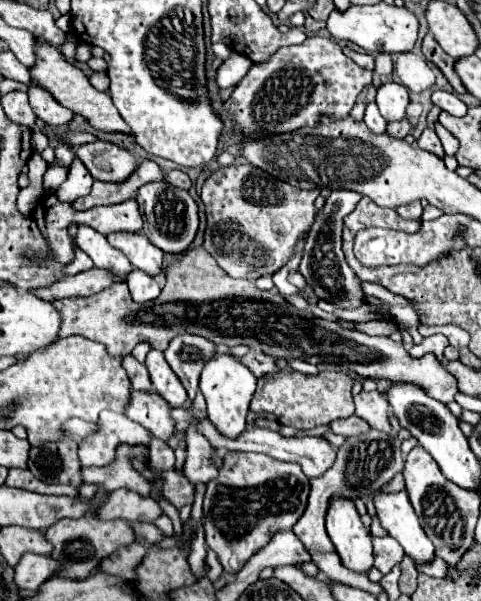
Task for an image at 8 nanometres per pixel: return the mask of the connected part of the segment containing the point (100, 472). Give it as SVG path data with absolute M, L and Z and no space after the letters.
M118 446L116 448L116 462L112 466L82 468L83 483L100 484L106 490L116 488L130 488L138 494L150 496L150 482L146 476L134 468L134 458L148 458L148 446Z

